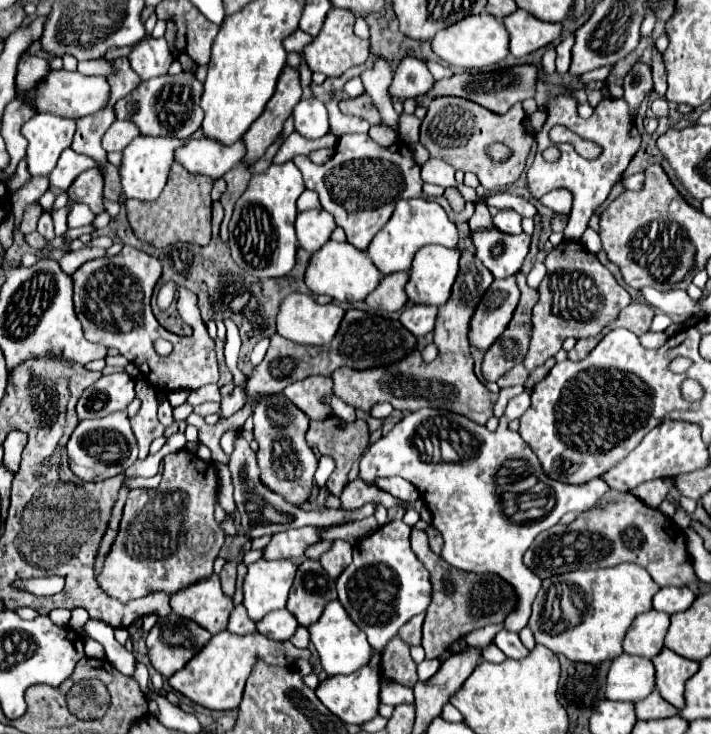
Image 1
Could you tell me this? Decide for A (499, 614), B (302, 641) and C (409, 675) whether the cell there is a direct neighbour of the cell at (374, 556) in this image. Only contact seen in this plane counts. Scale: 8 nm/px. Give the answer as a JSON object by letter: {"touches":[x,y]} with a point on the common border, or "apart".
{"A":{"touches":[423,567]},"B":"apart","C":{"touches":[387,643]}}

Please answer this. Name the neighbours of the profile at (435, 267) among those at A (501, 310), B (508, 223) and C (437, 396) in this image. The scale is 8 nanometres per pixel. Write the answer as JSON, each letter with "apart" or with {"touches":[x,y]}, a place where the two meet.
{"A":"apart","B":"apart","C":{"touches":[454,280]}}

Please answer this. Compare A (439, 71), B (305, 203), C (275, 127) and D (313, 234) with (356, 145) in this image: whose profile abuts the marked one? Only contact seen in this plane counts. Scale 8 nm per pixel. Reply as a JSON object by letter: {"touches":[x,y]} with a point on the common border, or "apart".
{"A":"apart","B":{"touches":[318,199]},"C":"apart","D":{"touches":[330,216]}}

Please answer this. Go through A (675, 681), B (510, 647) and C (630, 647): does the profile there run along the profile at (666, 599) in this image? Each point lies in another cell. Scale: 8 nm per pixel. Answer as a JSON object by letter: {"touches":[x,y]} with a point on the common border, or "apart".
{"A":"apart","B":"apart","C":{"touches":[660,611]}}

